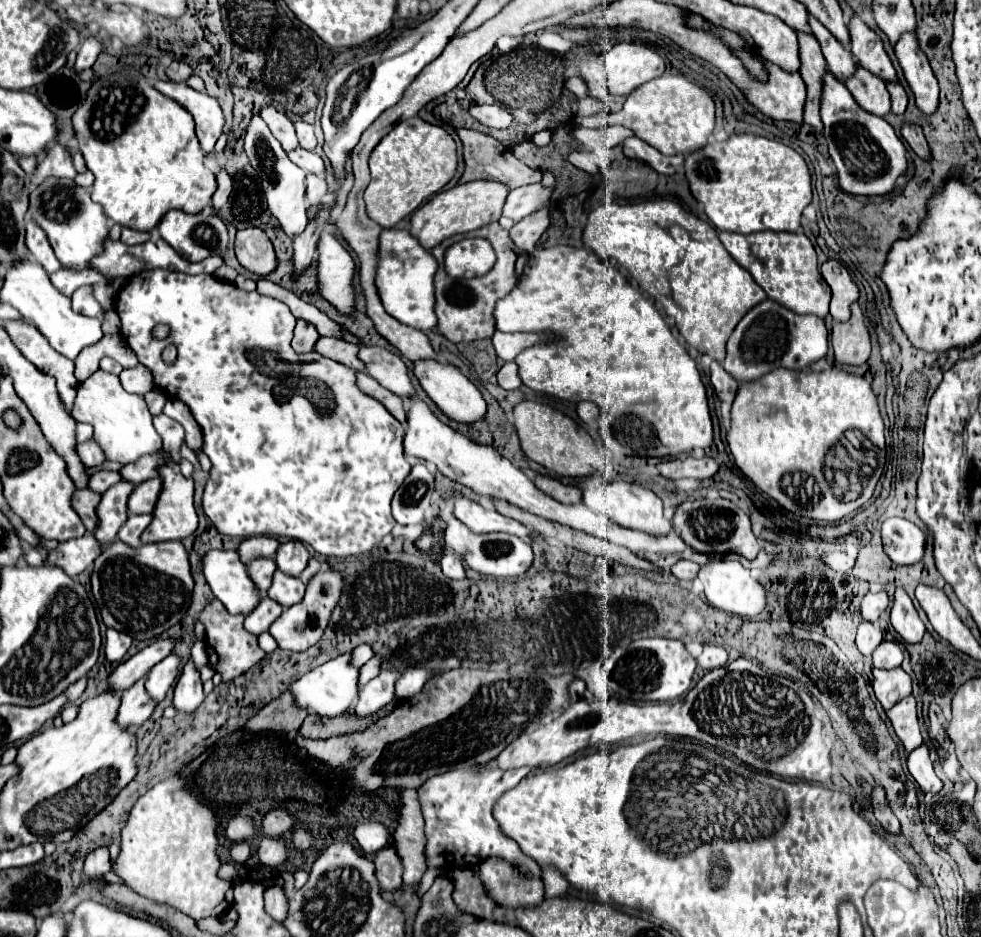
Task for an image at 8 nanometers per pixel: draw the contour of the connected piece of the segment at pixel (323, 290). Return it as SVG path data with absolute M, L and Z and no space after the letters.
M322 233L318 247L318 293L342 315L354 315L354 279L356 265L348 249L332 235Z

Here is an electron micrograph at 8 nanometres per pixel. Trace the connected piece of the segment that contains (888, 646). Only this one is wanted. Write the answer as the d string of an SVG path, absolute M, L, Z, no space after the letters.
M882 641L880 647L872 653L874 667L878 669L894 669L902 663L902 649L892 641Z

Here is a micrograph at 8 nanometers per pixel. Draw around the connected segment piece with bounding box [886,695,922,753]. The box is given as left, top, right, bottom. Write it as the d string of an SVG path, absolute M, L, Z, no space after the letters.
M912 695L898 701L886 713L888 713L888 719L890 719L898 739L902 741L906 753L910 753L922 745L922 735L920 735L920 725L918 725L918 715L916 715L916 701Z

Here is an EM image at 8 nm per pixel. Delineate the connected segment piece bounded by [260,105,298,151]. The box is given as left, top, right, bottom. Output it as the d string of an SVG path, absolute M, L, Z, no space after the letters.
M266 105L266 107L262 107L260 117L266 121L266 125L274 133L274 137L282 143L284 151L294 151L298 147L298 137L296 137L296 131L294 131L294 123L284 113Z

